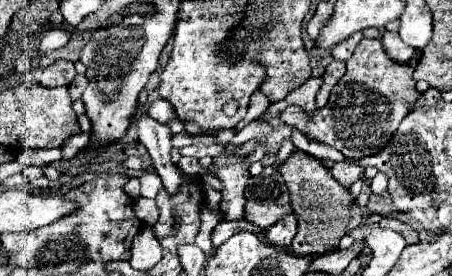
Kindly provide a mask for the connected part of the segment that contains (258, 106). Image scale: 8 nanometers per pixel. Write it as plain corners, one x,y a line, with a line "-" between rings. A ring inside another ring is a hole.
254,91
252,99
250,99
250,107
248,107
246,119
260,119
260,115
266,111
268,105
270,105
270,101
260,91

